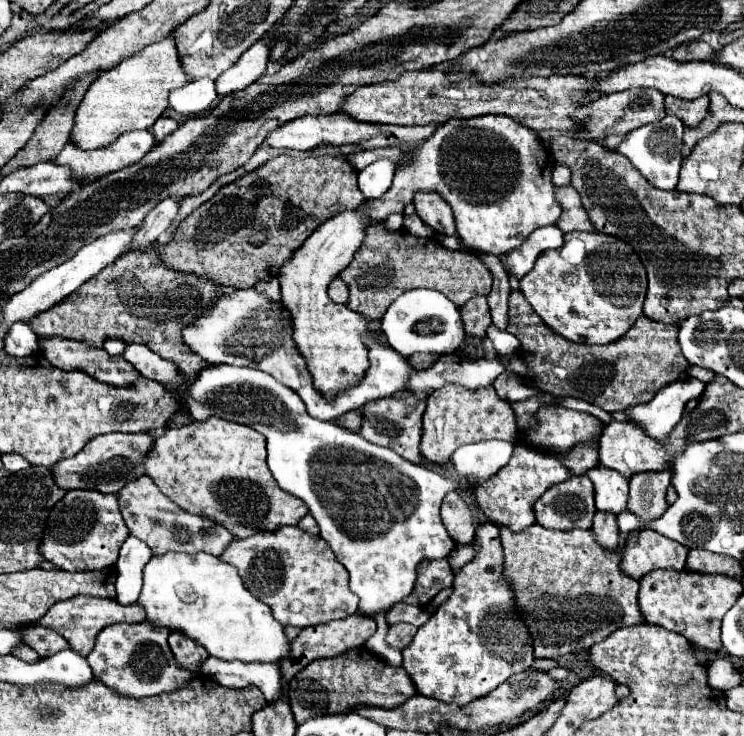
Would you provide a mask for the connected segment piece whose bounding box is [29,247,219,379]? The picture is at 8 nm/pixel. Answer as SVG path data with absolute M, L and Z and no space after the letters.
M151 247L151 251L127 251L95 279L83 283L75 295L37 315L29 327L39 337L65 337L91 347L103 347L107 337L123 339L125 343L141 343L163 359L175 361L183 375L193 379L205 363L191 353L189 347L183 347L181 331L191 319L197 319L199 313L211 307L217 289L217 283L165 269L155 247Z

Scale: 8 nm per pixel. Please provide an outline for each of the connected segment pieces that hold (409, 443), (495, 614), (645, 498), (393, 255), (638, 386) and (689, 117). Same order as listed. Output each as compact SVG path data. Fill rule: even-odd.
M433 389L423 391L423 393L399 391L397 395L365 403L363 409L361 409L363 423L361 423L359 433L367 441L371 441L375 445L389 447L395 453L399 453L401 457L405 457L407 461L411 461L415 465L421 465L421 461L423 461L421 451L419 451L419 441L421 441L421 435L423 435L423 431L421 431L421 417L423 417L423 411L427 407L427 397L431 393L433 393Z
M483 523L475 531L477 553L475 557L455 573L451 597L437 607L431 619L419 627L411 645L403 651L403 669L413 679L417 691L425 697L433 697L445 703L467 705L493 689L497 689L511 675L527 671L533 665L533 639L523 623L515 605L515 593L509 579L503 575L503 547L499 539L499 527L495 523Z
M661 471L661 473L643 473L643 475L633 475L631 477L631 487L629 487L629 501L627 509L637 515L641 521L653 521L659 519L667 511L667 487L671 483L671 473Z
M383 223L365 227L365 239L353 263L349 263L339 277L349 285L351 291L347 307L365 315L369 321L381 319L387 307L409 289L439 289L443 295L451 297L457 307L463 307L471 297L487 295L493 283L491 271L475 255L451 251L435 237L413 237L403 229L389 231Z
M521 291L511 293L507 315L509 315L507 331L513 333L521 343L515 355L519 359L525 359L531 371L531 375L527 375L525 381L539 389L535 397L511 403L521 433L533 427L533 417L535 411L539 411L539 407L557 405L557 399L575 397L591 405L597 405L609 413L625 411L639 403L651 401L661 387L677 381L679 375L689 367L687 359L683 359L683 353L679 351L677 343L679 327L651 321L645 315L641 315L631 327L631 331L627 331L627 335L623 335L617 343L607 345L579 345L569 339L563 339L545 325L545 321L533 311L533 307L527 303ZM555 365L565 367L569 371L567 381L555 379L551 371Z
M707 95L687 101L687 99L677 99L677 97L665 97L665 111L667 115L675 115L677 119L683 121L685 127L697 127L707 115L709 99Z

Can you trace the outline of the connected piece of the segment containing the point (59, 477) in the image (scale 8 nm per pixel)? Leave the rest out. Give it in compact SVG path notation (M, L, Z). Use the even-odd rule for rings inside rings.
M109 433L93 437L77 455L59 461L51 467L51 473L55 477L55 483L65 489L95 489L101 493L119 493L123 485L127 485L131 479L137 479L145 475L143 459L149 453L153 445L153 437L149 433Z

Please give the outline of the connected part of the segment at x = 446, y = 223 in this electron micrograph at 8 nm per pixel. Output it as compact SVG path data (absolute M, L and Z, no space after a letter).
M417 193L413 199L415 207L417 207L417 215L437 233L455 237L461 245L463 241L459 239L457 231L455 231L455 217L451 211L449 203L443 203L443 199L439 197L439 193Z

